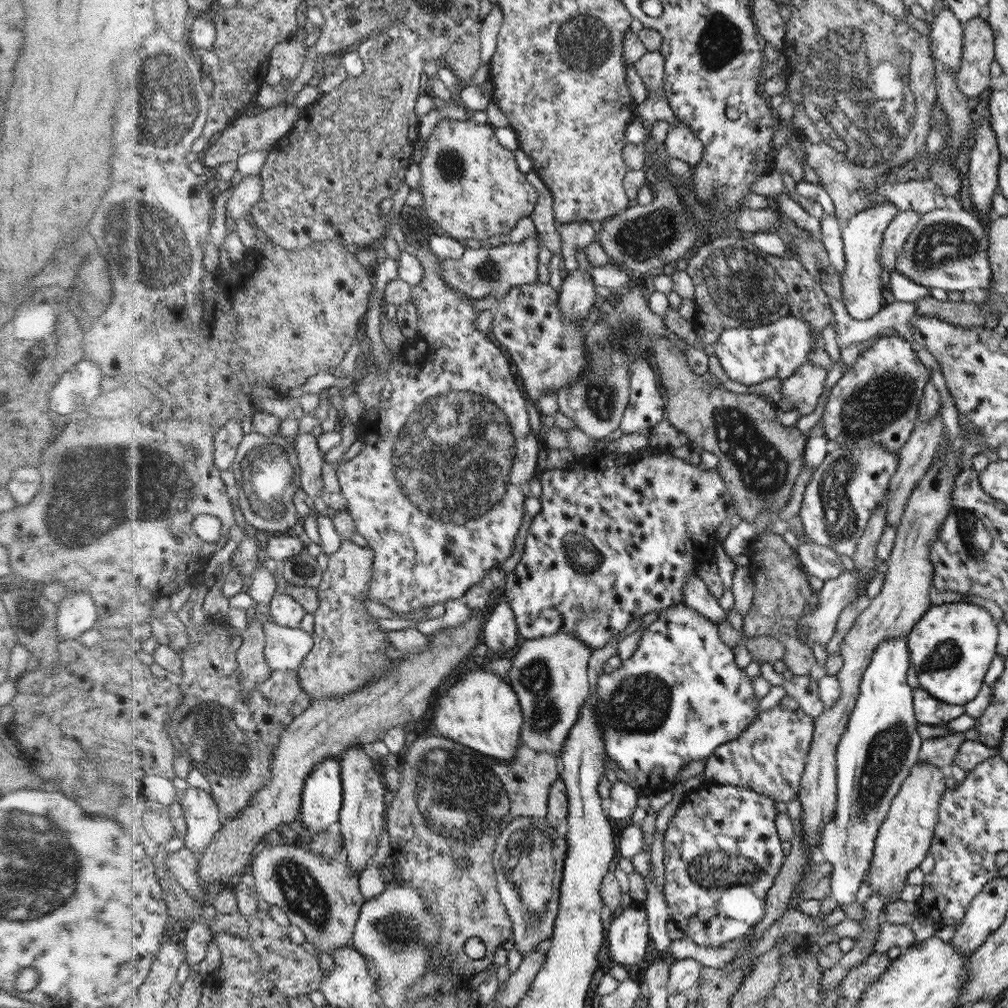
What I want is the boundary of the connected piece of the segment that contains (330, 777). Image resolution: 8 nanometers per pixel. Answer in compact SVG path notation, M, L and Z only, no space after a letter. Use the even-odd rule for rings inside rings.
M329 757L310 776L304 792L301 821L312 835L335 830L344 805L343 764Z

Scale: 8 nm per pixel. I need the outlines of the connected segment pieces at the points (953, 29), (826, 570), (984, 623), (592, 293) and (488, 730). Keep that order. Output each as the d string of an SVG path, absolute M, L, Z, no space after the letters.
M945 5L929 18L932 58L946 70L958 72L962 63L963 25Z
M800 543L796 552L800 554L800 562L808 575L816 576L824 582L838 578L844 569L840 555L829 546L814 543Z
M962 600L933 604L907 636L920 687L948 704L965 705L972 701L996 656L998 629L990 612L974 603Z
M584 248L578 249L576 258L578 269L570 272L559 287L560 313L574 323L588 317L596 298L596 288L589 275L592 265L586 259Z
M472 663L466 670L466 675L459 676L460 679L438 700L433 715L438 734L496 760L513 760L521 746L521 729L524 725L518 694L509 681L502 676L494 676L493 672L484 670L481 665Z

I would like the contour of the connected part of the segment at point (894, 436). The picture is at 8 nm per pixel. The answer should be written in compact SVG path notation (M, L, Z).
M885 333L874 346L859 354L856 364L844 373L844 376L832 387L827 398L821 421L824 436L834 440L846 449L868 449L882 445L888 452L899 452L915 430L918 420L919 402L923 397L924 387L931 380L929 371L916 355L915 347L904 336Z

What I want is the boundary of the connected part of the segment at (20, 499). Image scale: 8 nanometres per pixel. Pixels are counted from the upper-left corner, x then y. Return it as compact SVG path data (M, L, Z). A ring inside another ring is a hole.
M35 466L18 467L7 482L7 490L13 496L17 505L27 505L41 490L43 476L40 468Z

